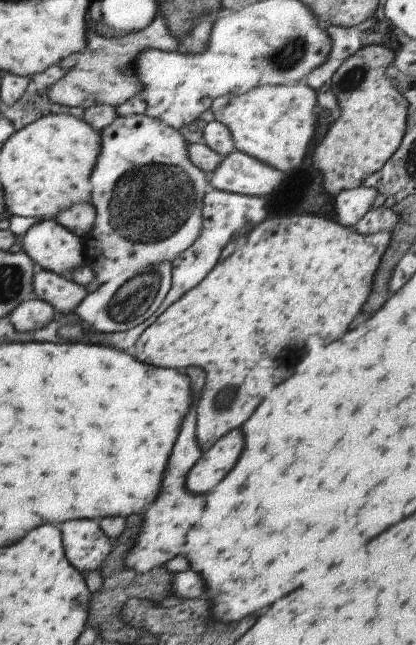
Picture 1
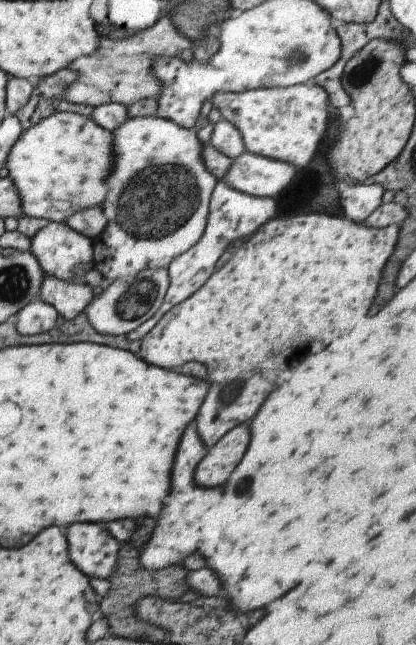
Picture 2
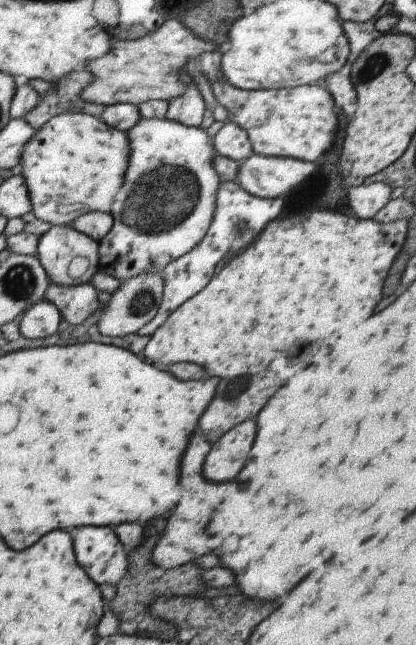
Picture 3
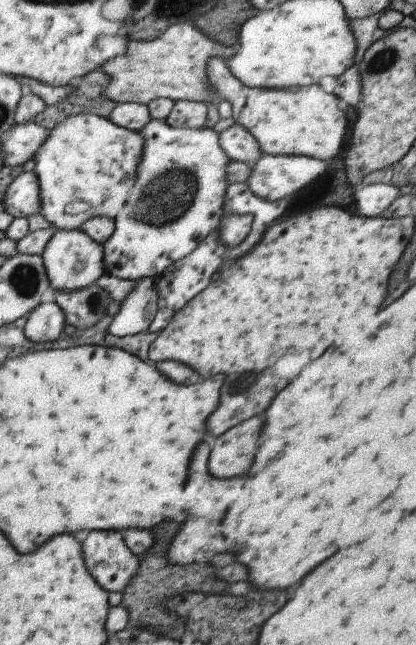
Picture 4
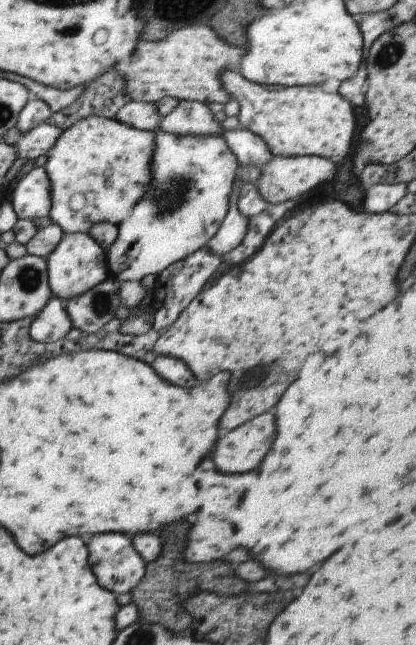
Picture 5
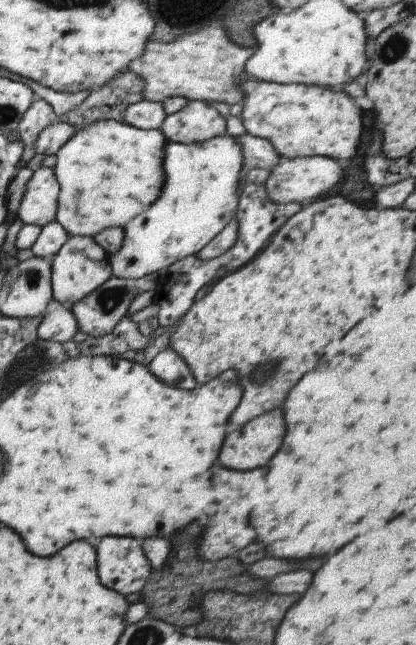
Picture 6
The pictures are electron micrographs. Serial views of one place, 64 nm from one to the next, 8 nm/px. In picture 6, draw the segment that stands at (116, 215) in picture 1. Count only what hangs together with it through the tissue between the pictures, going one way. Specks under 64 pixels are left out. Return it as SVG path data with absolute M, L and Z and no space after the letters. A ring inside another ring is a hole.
M221 136L191 146L167 142L163 158L163 192L149 210L123 228L123 246L117 254L109 256L113 278L141 280L171 268L179 260L197 256L207 242L211 242L233 218L237 218L239 194L245 180L251 176L243 176L241 168L243 148L233 136Z

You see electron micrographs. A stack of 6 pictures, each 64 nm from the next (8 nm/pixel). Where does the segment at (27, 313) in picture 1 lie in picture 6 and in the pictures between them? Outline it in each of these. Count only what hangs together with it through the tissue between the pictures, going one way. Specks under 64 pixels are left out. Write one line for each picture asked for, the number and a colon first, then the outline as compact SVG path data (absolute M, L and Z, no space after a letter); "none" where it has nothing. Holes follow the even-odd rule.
2: M31 302L15 314L15 330L19 336L41 336L51 332L57 322L57 312L45 302Z
3: M35 302L31 304L19 318L19 334L27 340L39 340L51 336L59 326L59 310L51 302Z
4: M47 302L35 306L23 324L23 334L29 342L53 342L59 336L63 336L63 326L65 326L65 316L59 310L59 304Z
5: M51 298L31 320L29 338L37 344L55 344L57 340L65 340L65 336L73 330L65 306L61 300Z
6: M53 302L41 318L43 320L41 320L37 332L39 332L39 338L47 340L47 342L59 342L59 344L71 342L73 334L79 330L73 310L69 306L57 304L57 302Z

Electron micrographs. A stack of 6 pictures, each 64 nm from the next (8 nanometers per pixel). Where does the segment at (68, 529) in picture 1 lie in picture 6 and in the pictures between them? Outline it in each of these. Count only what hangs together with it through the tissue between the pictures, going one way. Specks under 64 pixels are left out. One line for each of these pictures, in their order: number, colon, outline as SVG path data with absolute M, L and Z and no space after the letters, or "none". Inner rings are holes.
2: M71 524L67 528L67 558L89 580L107 580L115 574L119 546L103 524Z
3: M77 528L73 544L75 562L95 586L115 586L125 576L127 550L117 540L113 528Z
4: M89 532L81 542L83 566L93 582L109 592L123 592L137 572L139 560L125 546L121 532Z
5: M99 534L99 536L91 536L89 542L87 542L87 550L89 550L91 570L95 572L97 584L103 590L109 590L109 592L113 592L113 594L119 596L119 594L125 594L125 592L133 592L139 586L139 582L145 578L147 564L133 550L129 536L121 536L121 534Z
6: M101 538L95 556L99 582L123 598L141 592L153 572L141 542L133 538Z

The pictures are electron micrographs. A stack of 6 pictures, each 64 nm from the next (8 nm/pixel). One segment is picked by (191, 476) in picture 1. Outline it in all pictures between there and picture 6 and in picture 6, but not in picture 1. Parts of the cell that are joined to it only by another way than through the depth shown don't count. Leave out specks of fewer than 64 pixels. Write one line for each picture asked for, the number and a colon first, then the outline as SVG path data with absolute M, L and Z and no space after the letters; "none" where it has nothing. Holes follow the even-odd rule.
2: M249 424L235 426L221 440L217 440L203 460L197 464L195 482L205 488L221 486L239 464L249 444Z
3: M253 418L225 432L215 444L211 444L211 450L203 464L203 476L211 482L233 480L249 456L253 438L255 438Z
4: M255 416L215 438L209 454L209 474L215 478L245 474L253 462L261 430L263 416Z
5: M265 412L239 428L223 434L213 452L213 464L219 472L241 474L259 466L263 454L275 438L275 416Z
6: M275 408L259 418L249 420L241 428L229 432L227 440L223 442L223 448L219 450L217 462L221 462L225 468L231 468L231 470L251 470L251 468L265 466L269 462L269 458L277 452L277 448L283 440L283 434L285 434L283 412L281 412L281 408Z

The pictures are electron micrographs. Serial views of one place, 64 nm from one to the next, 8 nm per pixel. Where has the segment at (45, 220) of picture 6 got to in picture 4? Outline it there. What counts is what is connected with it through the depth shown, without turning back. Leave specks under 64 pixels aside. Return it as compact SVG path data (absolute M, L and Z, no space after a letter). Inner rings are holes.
M25 172L11 180L3 194L3 208L11 218L27 218L31 214L39 214L39 184L35 172Z

